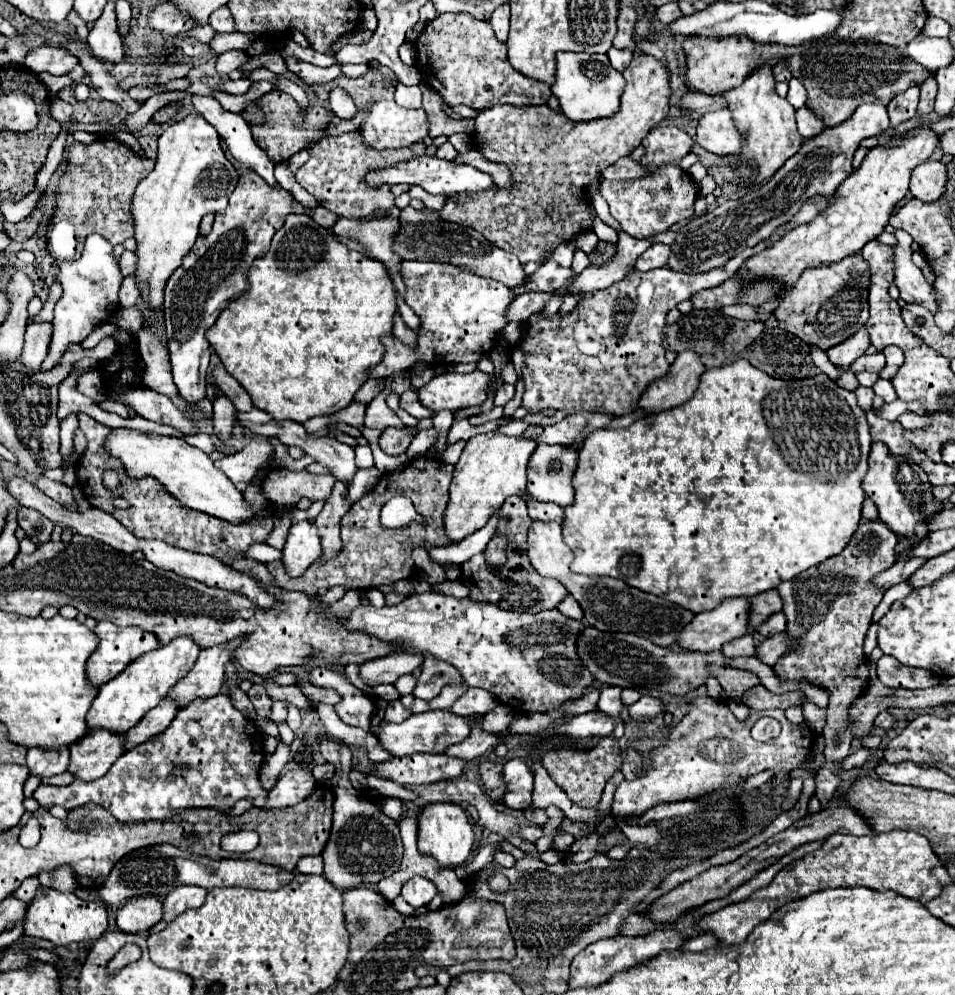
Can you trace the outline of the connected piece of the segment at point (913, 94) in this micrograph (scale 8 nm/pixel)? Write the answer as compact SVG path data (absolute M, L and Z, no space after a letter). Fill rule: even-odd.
M910 86L908 90L900 92L896 98L890 100L888 104L888 116L890 116L890 126L896 128L902 122L908 122L916 116L918 110L918 100L920 100L920 86Z

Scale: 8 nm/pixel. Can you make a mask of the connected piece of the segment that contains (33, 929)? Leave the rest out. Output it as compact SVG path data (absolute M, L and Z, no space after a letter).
M38 888L34 900L28 906L24 920L24 934L32 938L44 938L58 946L74 942L92 942L100 938L108 928L108 912L102 902L88 902L72 892L58 892L52 888Z

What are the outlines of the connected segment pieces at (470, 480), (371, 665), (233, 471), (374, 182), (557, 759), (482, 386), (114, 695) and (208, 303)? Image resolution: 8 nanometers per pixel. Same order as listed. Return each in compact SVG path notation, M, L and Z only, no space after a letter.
M512 418L506 426L500 426L488 434L472 436L456 464L450 484L450 502L444 512L446 536L452 542L460 542L468 534L482 528L494 510L498 510L508 496L520 496L526 490L526 464L536 450L536 442L522 438L530 424Z
M396 650L390 656L374 658L364 664L360 664L360 676L366 684L376 686L376 684L394 684L400 676L412 674L416 668L420 668L424 662L422 652L406 652L406 650Z
M254 436L244 450L226 456L222 460L216 460L216 468L220 468L232 482L234 486L244 492L244 488L252 482L256 472L274 456L274 444L270 438L264 436Z
M426 154L412 158L408 162L400 162L398 166L390 166L382 172L370 172L366 176L366 182L370 186L380 186L384 182L390 184L390 186L400 184L400 182L418 184L430 194L446 194L446 196L454 196L454 194L460 194L460 192L482 192L482 190L490 190L494 186L492 176L478 170L478 168L472 168L472 166L466 166L466 164L454 164L450 160L442 160L442 158L426 156Z
M606 736L588 752L576 752L576 750L568 750L568 748L548 752L542 758L542 766L548 770L550 778L568 794L568 798L576 806L594 808L600 802L606 780L622 766L622 750L612 736Z
M474 370L470 374L444 372L434 376L426 386L418 390L420 402L434 410L460 410L468 406L480 406L488 398L490 374Z
M180 636L170 644L158 646L156 650L136 658L136 662L130 662L130 666L126 666L124 672L120 672L116 678L100 686L100 692L86 714L86 722L90 730L106 728L110 732L128 732L136 722L140 722L140 718L148 710L152 710L166 696L166 692L180 678L184 678L184 674L190 672L198 654L200 654L200 646L196 646L192 638Z
M248 170L240 176L234 192L230 194L228 208L216 214L212 232L208 236L200 236L194 244L194 248L184 256L182 264L174 270L170 280L166 282L164 290L164 328L168 338L168 350L172 360L172 376L174 384L178 386L180 394L188 404L198 402L204 398L204 386L206 386L206 374L210 366L210 342L206 340L206 330L212 328L218 314L226 304L234 298L238 298L246 286L248 286L248 266L254 262L254 258L264 256L268 252L268 246L272 242L272 236L282 226L284 218L290 214L292 196L284 190L278 190L274 186L268 186L256 172Z

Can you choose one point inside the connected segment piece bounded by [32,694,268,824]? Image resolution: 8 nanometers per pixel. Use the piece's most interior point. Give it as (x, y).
(209, 757)

